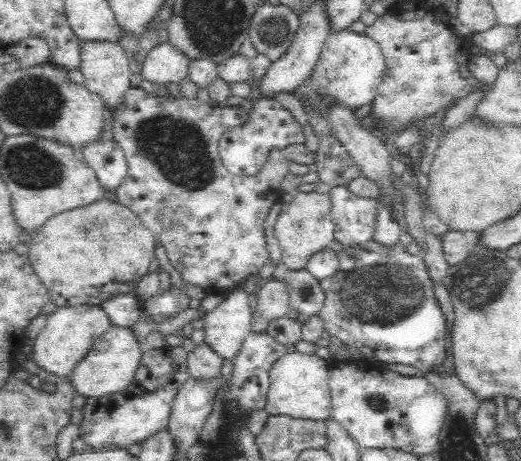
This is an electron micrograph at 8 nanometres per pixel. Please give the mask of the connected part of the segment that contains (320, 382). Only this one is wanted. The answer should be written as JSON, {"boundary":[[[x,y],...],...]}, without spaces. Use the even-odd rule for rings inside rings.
{"boundary":[[[287,352],[271,366],[270,388],[267,393],[266,412],[271,415],[287,415],[292,419],[323,421],[330,418],[332,401],[328,384],[330,361],[315,353]]]}

